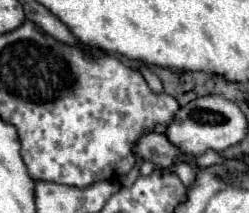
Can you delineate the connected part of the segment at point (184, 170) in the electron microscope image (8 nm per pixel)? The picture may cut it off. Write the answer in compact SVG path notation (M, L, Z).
M180 163L180 165L174 165L174 167L170 167L170 171L174 171L188 187L192 187L192 183L196 181L196 173L194 173L194 169L190 167L190 165L186 165L186 163Z

